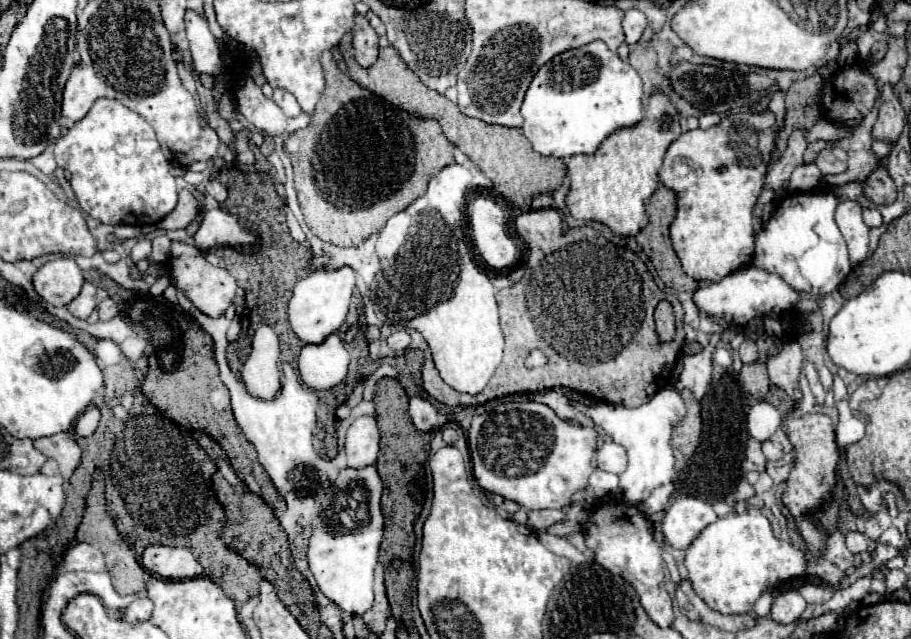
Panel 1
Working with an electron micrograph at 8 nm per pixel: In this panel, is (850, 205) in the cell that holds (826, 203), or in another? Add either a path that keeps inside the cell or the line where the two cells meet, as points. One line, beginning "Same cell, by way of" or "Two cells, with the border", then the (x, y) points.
Two cells, with the border (842, 201), (835, 212), (835, 222), (845, 239), (849, 260), (853, 266)

